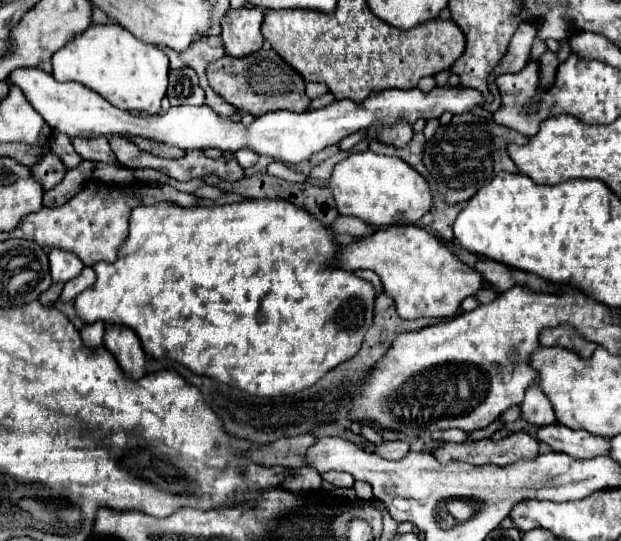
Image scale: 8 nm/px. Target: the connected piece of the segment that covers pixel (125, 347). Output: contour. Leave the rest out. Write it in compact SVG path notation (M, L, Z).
M106 324L104 346L114 354L114 358L130 378L142 378L146 374L144 370L146 354L134 330L130 330L128 326Z

